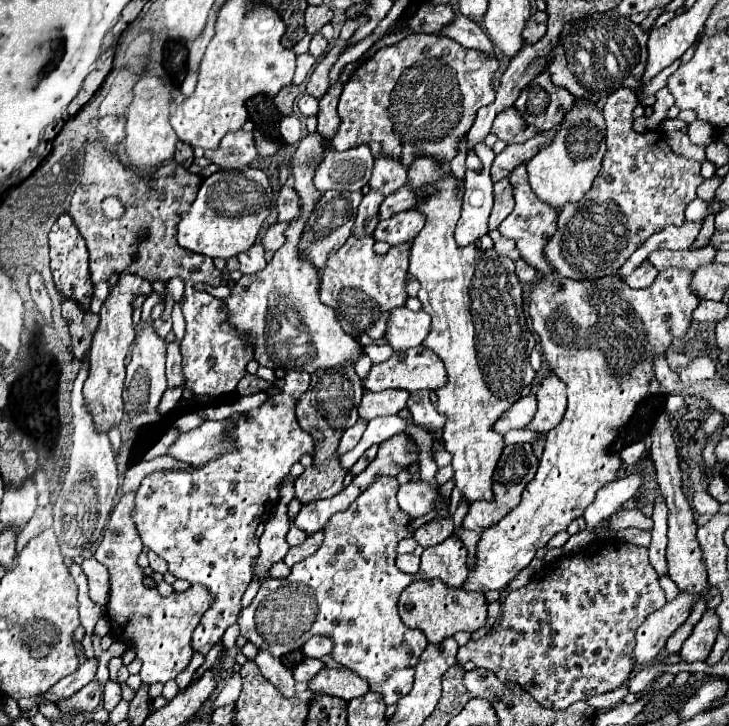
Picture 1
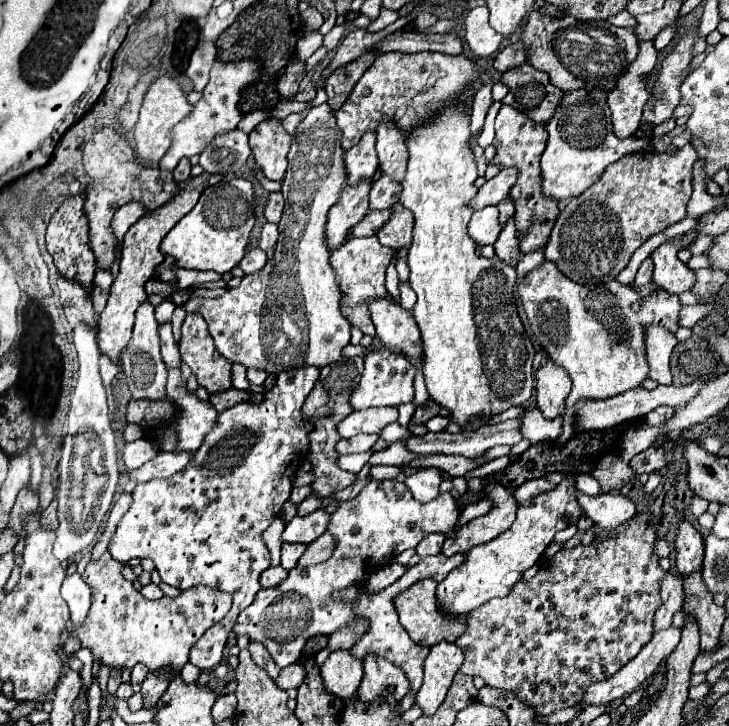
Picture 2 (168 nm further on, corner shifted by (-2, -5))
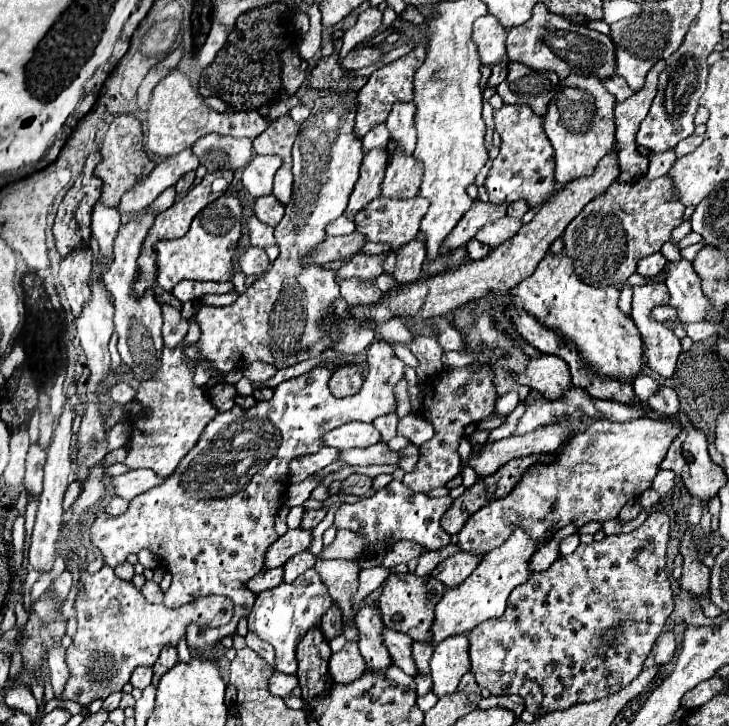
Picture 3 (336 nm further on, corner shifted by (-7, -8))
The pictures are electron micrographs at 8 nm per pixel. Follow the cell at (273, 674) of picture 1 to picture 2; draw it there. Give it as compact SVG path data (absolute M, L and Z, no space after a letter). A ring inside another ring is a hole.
M251 641L251 643L249 643L249 653L251 653L253 661L269 673L271 679L277 679L277 675L279 675L281 669L277 667L277 663L271 659L271 655L267 653L267 649L265 649L259 641Z

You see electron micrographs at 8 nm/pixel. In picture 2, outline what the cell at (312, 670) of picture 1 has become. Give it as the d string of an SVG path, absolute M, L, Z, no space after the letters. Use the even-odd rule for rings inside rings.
M293 663L293 665L281 669L281 673L279 673L279 677L277 677L275 683L277 683L281 689L287 691L287 689L291 689L291 687L299 687L299 685L305 681L305 677L307 677L305 667L303 667L301 663Z

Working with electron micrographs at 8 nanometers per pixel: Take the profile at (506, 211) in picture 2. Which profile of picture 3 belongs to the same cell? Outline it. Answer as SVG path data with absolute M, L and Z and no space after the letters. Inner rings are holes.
M518 200L518 202L512 202L512 204L508 204L508 216L512 216L512 218L522 218L526 212L530 210L530 206L524 202L524 200Z

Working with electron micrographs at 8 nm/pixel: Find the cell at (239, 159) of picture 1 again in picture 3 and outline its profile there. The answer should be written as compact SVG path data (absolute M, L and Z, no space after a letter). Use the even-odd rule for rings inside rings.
M208 134L192 146L192 152L208 170L238 170L252 158L252 140Z

